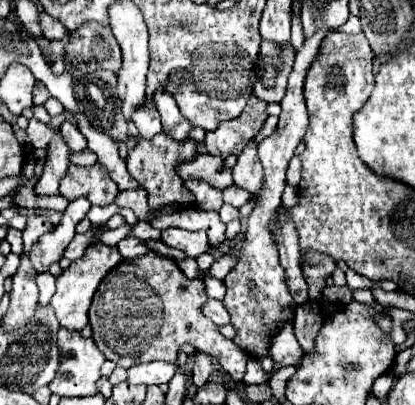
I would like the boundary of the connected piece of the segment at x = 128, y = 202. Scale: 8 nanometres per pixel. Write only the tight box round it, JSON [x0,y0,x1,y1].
[115,187,177,221]

